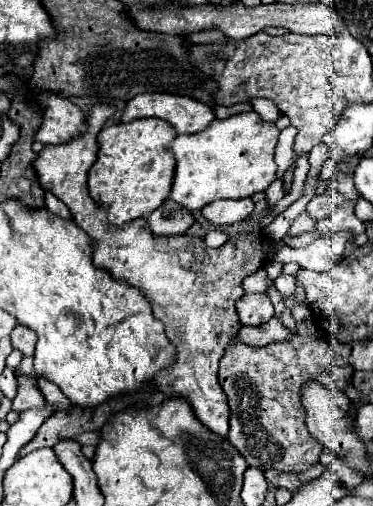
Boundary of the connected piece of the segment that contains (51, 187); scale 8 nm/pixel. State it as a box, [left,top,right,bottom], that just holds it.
[34,104,270,438]

